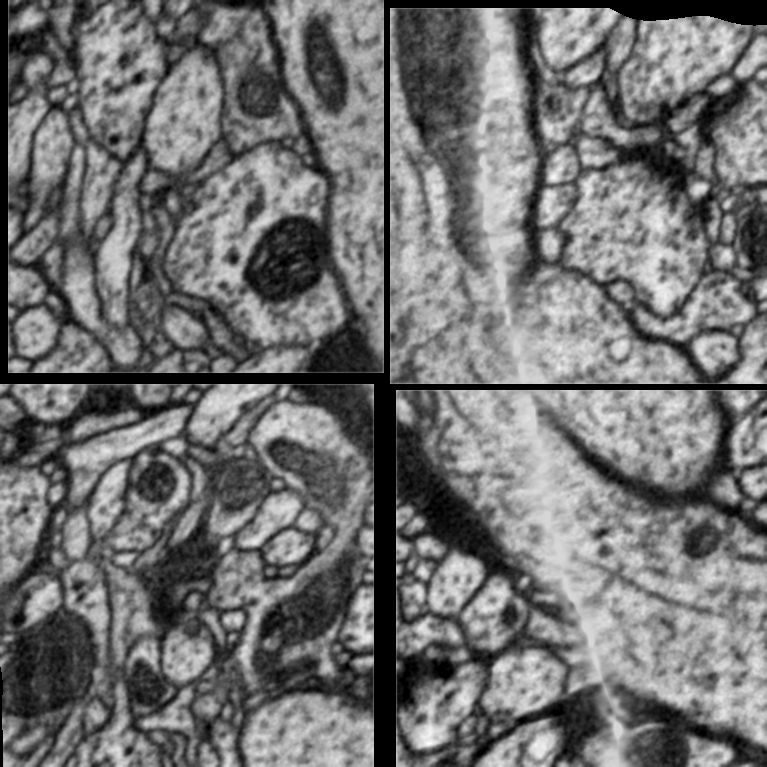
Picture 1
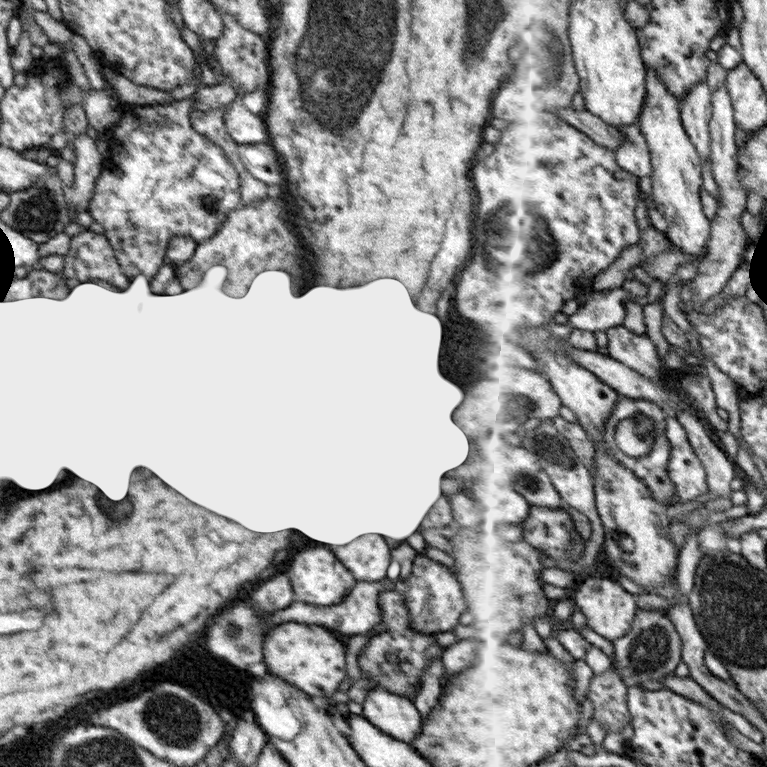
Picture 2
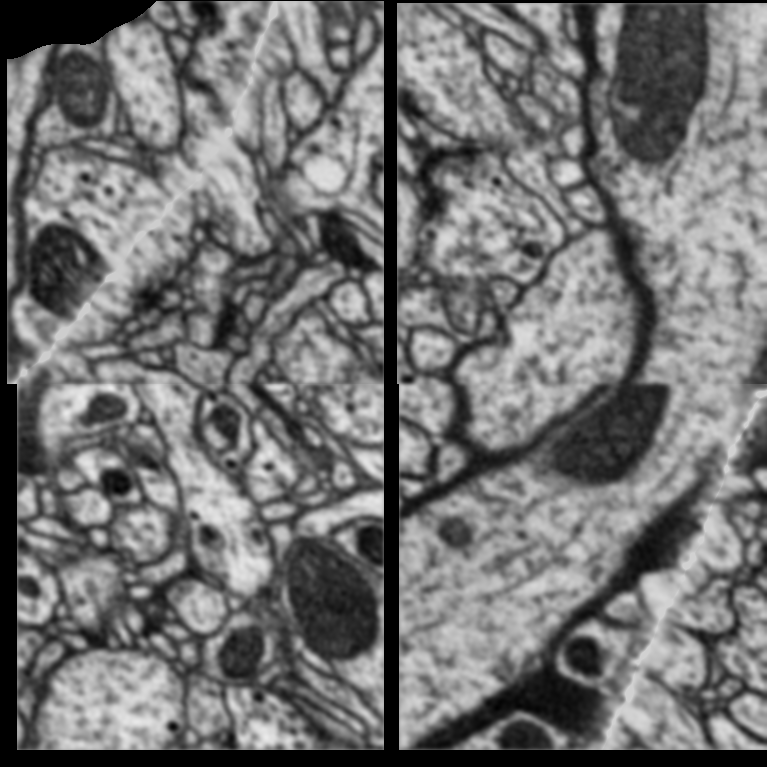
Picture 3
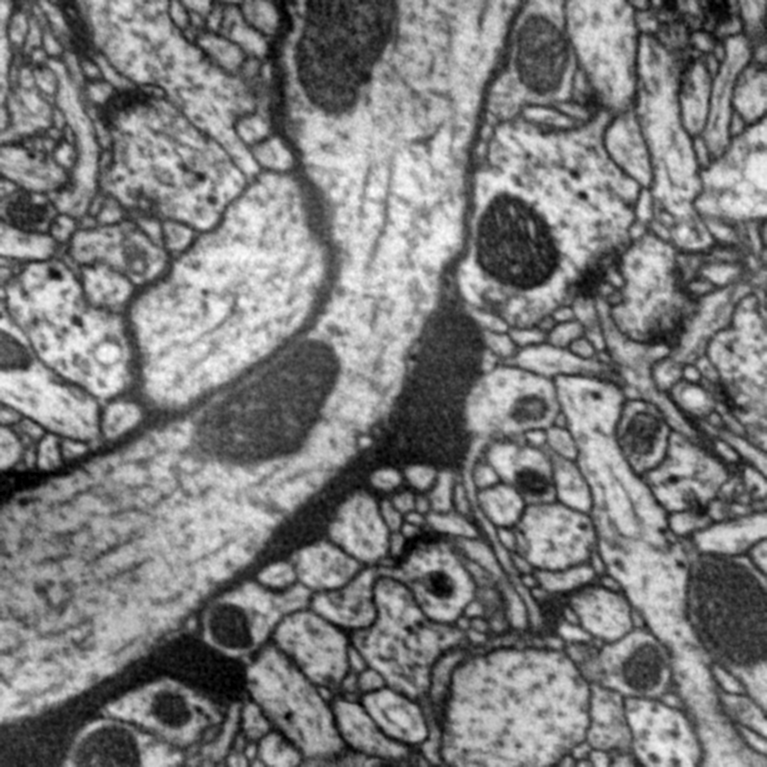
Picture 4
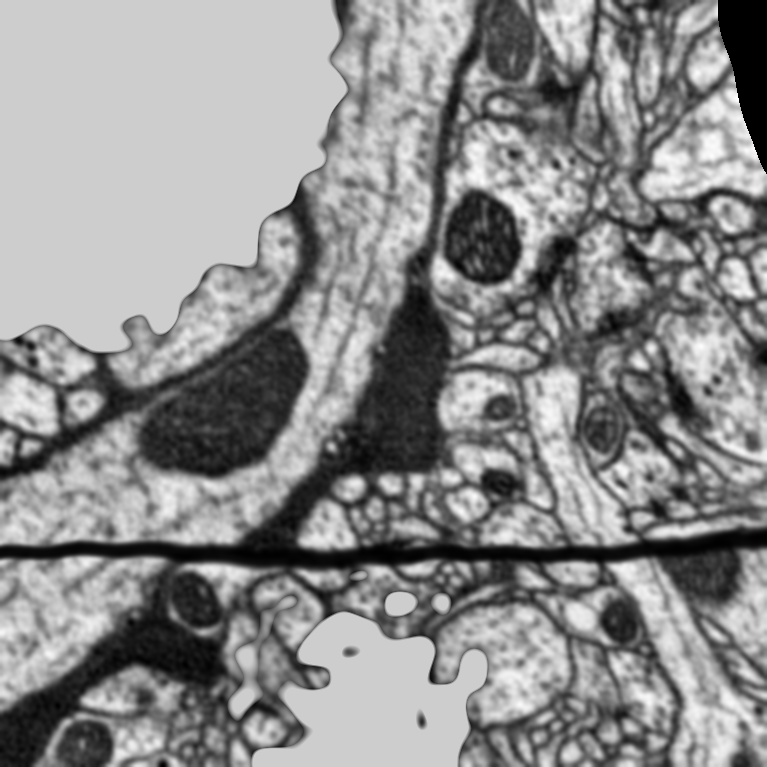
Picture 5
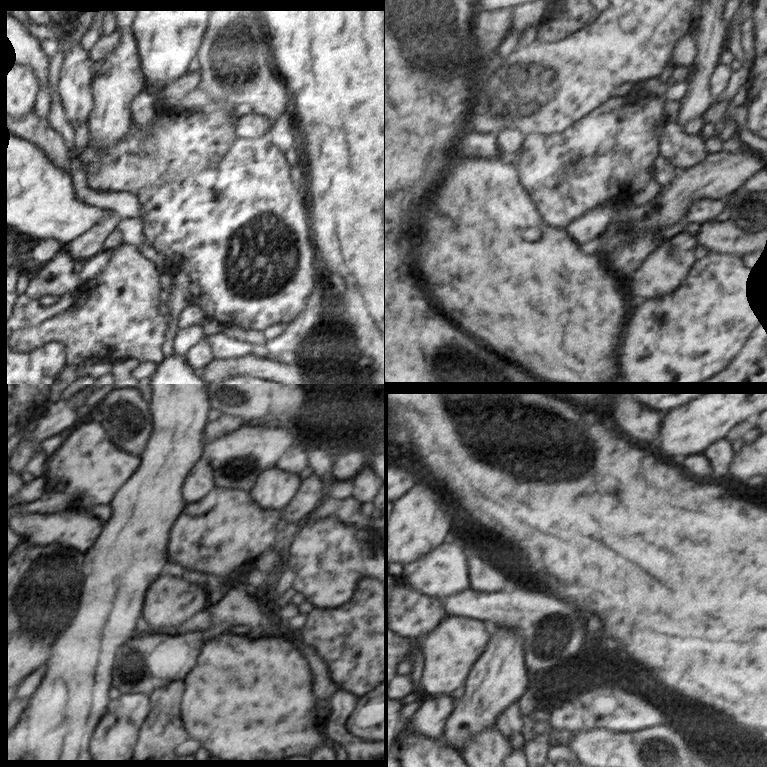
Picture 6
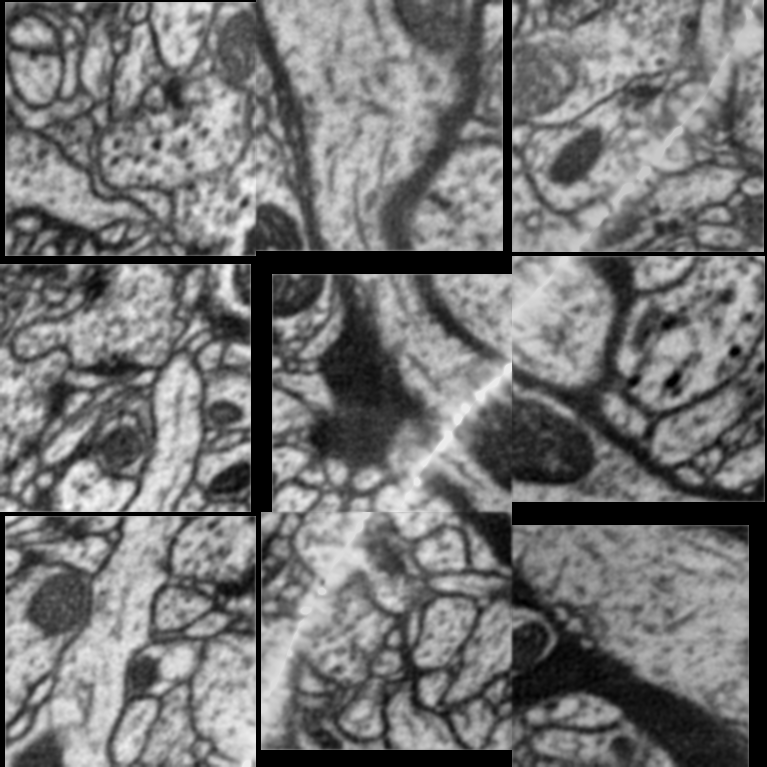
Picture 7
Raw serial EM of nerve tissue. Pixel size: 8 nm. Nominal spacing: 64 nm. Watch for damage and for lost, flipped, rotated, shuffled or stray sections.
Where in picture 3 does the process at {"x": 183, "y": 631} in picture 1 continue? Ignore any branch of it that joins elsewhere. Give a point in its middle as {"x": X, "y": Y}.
{"x": 201, "y": 608}

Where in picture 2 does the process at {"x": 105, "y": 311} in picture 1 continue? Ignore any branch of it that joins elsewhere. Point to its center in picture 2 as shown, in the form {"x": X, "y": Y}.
{"x": 676, "y": 167}

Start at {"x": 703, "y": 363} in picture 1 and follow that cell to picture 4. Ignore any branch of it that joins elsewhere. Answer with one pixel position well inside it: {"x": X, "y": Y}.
{"x": 106, "y": 286}

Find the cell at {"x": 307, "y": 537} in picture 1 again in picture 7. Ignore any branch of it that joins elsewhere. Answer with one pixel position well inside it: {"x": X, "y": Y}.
{"x": 289, "y": 503}

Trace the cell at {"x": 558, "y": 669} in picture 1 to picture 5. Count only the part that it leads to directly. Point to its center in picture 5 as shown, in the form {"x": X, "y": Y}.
{"x": 301, "y": 619}

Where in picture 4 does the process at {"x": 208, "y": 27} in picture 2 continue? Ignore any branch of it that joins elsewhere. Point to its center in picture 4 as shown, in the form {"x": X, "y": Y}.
{"x": 196, "y": 0}

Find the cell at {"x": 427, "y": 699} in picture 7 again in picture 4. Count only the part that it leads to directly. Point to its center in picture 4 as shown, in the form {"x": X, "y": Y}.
{"x": 358, "y": 730}

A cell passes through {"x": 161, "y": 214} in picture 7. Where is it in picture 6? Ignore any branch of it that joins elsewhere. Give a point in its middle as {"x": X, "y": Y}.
{"x": 35, "y": 129}

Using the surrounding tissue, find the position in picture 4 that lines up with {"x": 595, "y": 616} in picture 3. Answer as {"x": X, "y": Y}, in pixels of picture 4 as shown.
{"x": 248, "y": 587}

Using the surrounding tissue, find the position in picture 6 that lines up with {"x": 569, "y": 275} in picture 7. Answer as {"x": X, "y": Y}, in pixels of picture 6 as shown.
{"x": 578, "y": 278}

